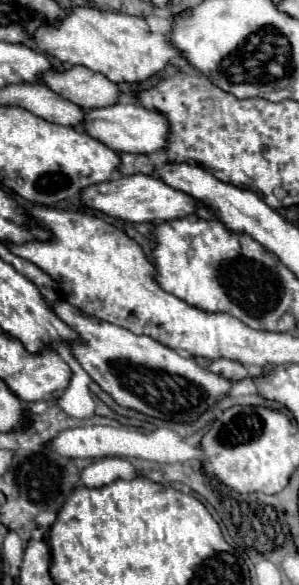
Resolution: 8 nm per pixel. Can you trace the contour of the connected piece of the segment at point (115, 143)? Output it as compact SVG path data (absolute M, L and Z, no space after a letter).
M116 102L112 106L104 106L104 108L84 110L82 130L112 150L132 152L132 154L150 154L150 152L164 150L166 134L168 134L168 122L160 112L146 110L144 106L138 106L138 104Z

